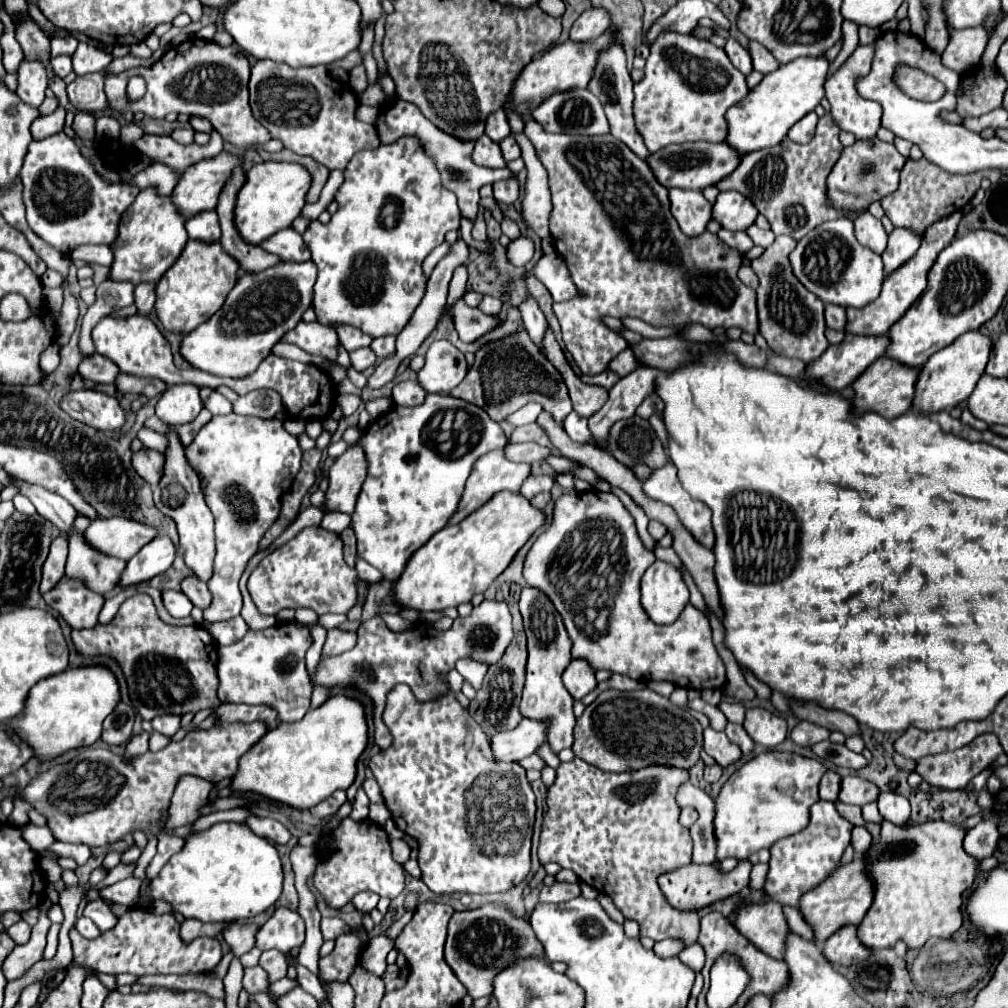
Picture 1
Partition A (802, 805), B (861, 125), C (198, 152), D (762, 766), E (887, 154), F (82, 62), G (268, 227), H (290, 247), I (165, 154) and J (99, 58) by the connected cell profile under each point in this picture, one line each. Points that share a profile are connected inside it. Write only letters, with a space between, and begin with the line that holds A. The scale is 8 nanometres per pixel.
A D
B
C I
E
F J
G
H

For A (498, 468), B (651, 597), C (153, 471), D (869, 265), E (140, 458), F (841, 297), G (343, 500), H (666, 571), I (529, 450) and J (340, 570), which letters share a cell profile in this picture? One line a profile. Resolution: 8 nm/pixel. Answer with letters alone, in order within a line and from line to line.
A
B H
C E
D F
G
I
J

